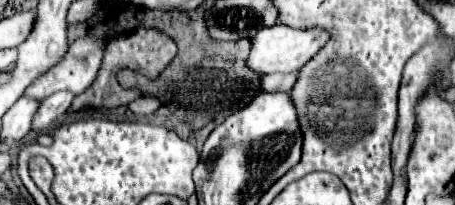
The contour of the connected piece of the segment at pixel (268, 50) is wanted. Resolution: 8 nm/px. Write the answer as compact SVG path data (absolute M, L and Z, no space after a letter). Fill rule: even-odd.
M276 24L272 28L262 28L254 38L252 38L252 50L248 56L248 66L254 72L260 74L272 74L272 72L292 72L298 70L300 66L304 66L308 60L314 58L314 54L318 54L318 50L322 50L326 46L326 42L330 40L330 34L324 28L290 28L284 24Z

